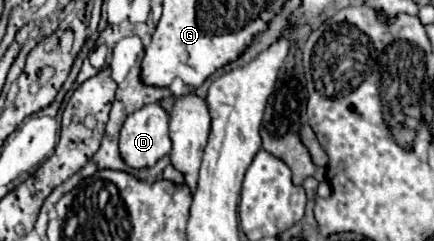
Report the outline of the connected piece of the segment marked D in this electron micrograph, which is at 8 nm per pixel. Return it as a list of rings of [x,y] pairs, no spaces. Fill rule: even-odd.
[[[148,104],[128,114],[120,130],[120,154],[130,168],[156,164],[170,152],[168,112],[160,104]]]

